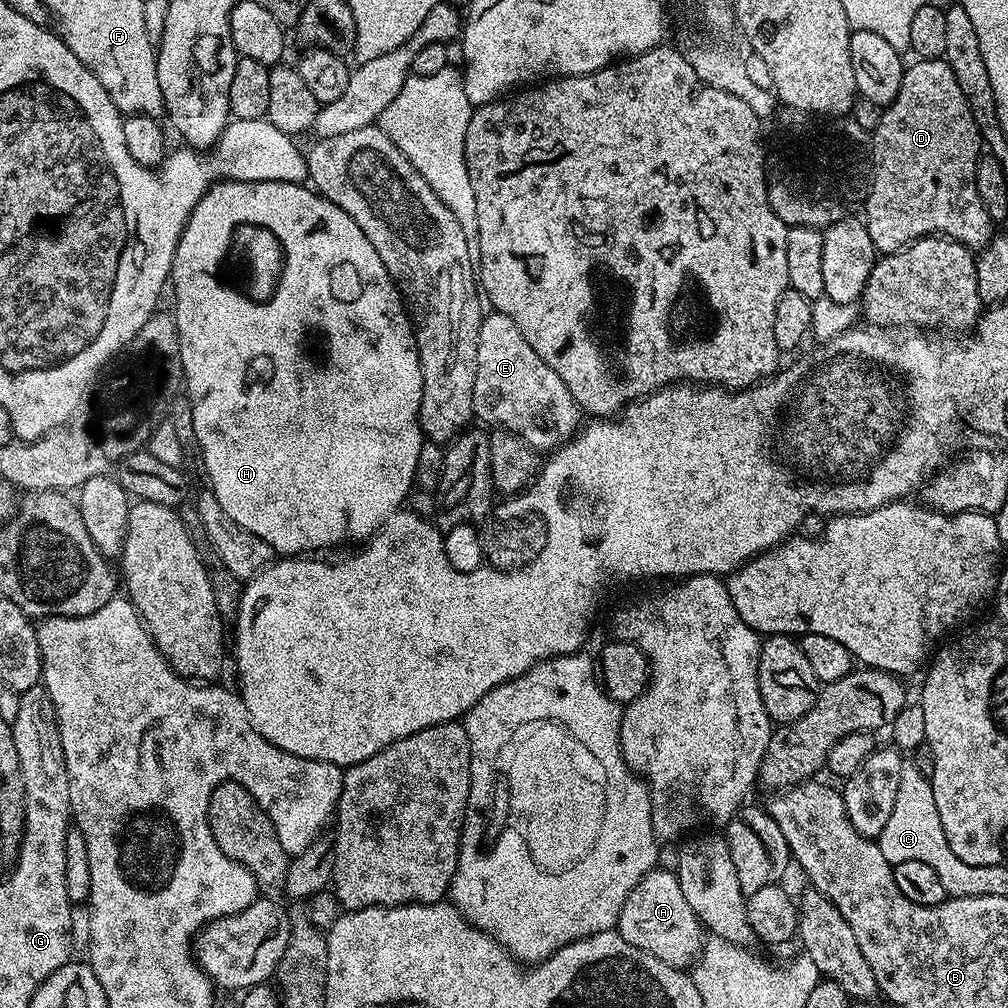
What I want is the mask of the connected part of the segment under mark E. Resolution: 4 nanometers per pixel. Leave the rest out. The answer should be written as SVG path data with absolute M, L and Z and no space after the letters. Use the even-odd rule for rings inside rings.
M492 310L481 319L480 333L478 334L478 358L476 359L476 373L474 374L474 394L472 395L472 411L475 419L485 420L496 430L513 432L522 438L537 453L548 454L571 440L581 427L582 409L576 399L570 394L566 382L538 358L534 346L522 338L518 326L506 314Z

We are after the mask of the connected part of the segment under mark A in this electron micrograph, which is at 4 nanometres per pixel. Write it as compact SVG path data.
M659 866L647 872L642 882L630 890L620 911L618 931L622 939L630 942L630 946L646 954L654 954L658 962L666 962L681 970L687 969L699 957L702 947L700 919L694 910L690 910L690 902L686 902L682 895L682 886L675 871Z

